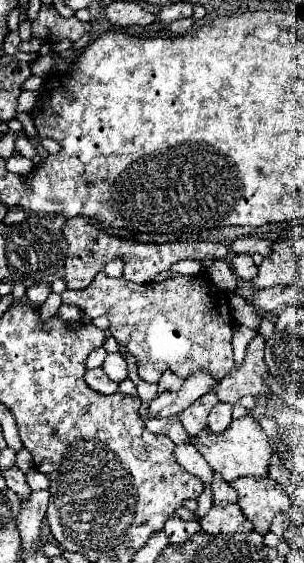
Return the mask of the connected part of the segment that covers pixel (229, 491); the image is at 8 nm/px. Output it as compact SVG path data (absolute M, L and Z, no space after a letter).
M214 473L210 489L212 489L212 503L214 505L230 505L230 503L238 501L238 493L226 481L222 481L222 477L218 477L218 473Z

